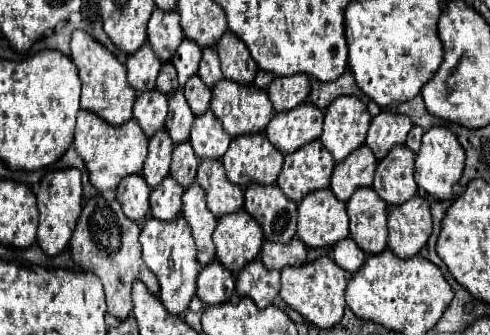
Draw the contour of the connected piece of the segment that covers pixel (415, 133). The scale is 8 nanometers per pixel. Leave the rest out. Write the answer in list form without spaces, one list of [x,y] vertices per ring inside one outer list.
[[[413,126],[411,132],[409,132],[409,136],[407,136],[407,142],[405,142],[405,144],[407,144],[413,152],[417,152],[419,146],[421,146],[421,136],[423,136],[423,130],[421,130],[419,126]]]

